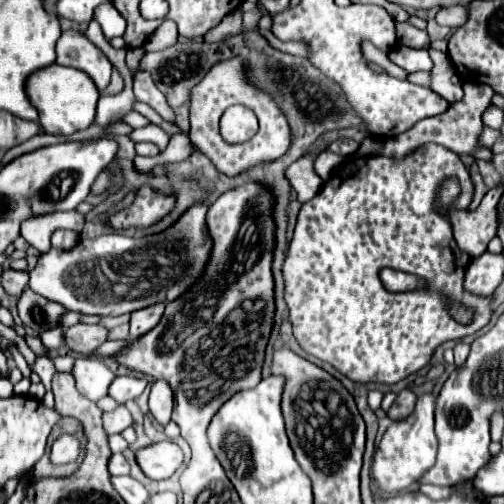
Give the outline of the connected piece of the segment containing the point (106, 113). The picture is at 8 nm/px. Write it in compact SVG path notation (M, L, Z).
M130 83L118 95L100 97L98 109L96 109L96 123L108 125L112 121L122 121L124 115L128 115L134 109L134 103L136 103L136 97Z

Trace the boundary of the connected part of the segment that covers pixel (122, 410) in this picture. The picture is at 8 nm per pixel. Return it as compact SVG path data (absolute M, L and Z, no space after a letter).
M122 405L116 411L104 413L104 429L108 429L108 433L122 433L126 427L132 427L134 419L130 415L130 411Z

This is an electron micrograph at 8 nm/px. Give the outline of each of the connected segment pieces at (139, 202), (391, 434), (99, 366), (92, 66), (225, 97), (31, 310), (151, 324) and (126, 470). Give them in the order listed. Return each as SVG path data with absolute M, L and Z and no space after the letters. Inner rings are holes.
M142 187L136 193L136 201L132 207L116 213L110 217L114 229L128 229L128 227L148 227L162 219L174 205L172 197L158 195L152 187Z
M424 393L418 397L414 413L402 421L394 421L386 433L374 455L374 479L378 491L402 491L410 487L418 477L432 467L436 459L436 435L434 435L434 409L436 409L436 395Z
M78 357L72 374L76 377L76 387L90 401L98 401L108 395L108 389L114 381L114 371L98 357Z
M64 31L58 41L56 53L58 53L56 59L58 65L74 67L88 73L100 91L108 87L112 75L112 63L90 39L86 39L78 31Z
M232 59L232 61L222 61L220 65L214 65L204 77L204 81L200 81L200 85L196 85L196 89L192 91L190 140L205 155L208 155L219 172L234 177L236 173L250 169L260 161L272 161L284 155L290 145L290 129L288 129L286 117L276 109L276 105L272 105L272 97L260 93L258 89L252 89L252 85L244 81L244 65L240 65L240 59ZM236 103L250 107L258 115L260 129L250 141L230 145L222 139L218 121L226 111L226 107Z
M26 289L18 299L18 315L20 315L22 323L34 335L40 335L48 329L60 327L60 319L66 313L68 311L60 303L48 301L46 297L34 293L32 289Z
M152 305L148 309L140 309L140 311L132 313L132 319L130 319L130 339L138 339L144 333L152 331L160 323L162 315L164 315L164 305Z
M114 453L108 469L110 469L112 475L130 475L130 465L124 459L124 455L120 455L120 453Z

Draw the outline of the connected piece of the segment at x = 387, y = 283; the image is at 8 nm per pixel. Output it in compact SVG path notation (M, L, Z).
M384 267L380 271L380 279L382 279L382 283L388 291L408 291L408 289L422 287L420 279L406 275L404 271L394 271L394 269L388 269L388 267Z

